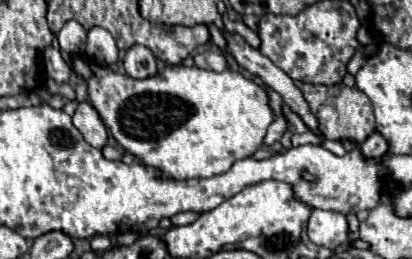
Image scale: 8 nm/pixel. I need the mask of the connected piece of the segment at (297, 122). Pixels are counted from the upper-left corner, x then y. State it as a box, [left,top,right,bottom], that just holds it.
[282,105,308,133]

